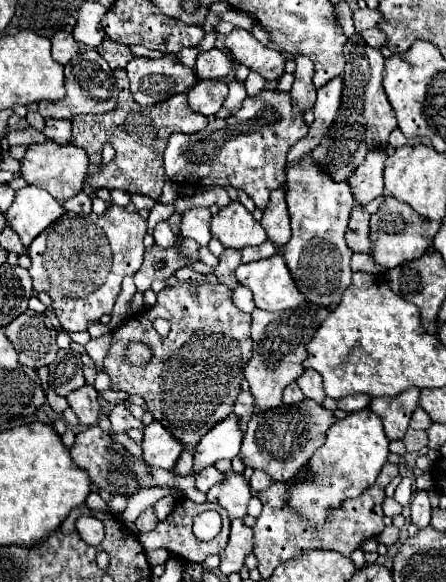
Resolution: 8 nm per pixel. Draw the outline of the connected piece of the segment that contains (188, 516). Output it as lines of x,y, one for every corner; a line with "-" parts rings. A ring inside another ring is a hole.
183,497
183,499
177,501
177,505
175,505
171,517
167,517
165,521
161,521
155,531
141,533
137,539
139,539
139,543
143,545
145,551
163,547
163,549
167,549
169,553
173,553
175,557
181,557
181,559
185,559
185,561
189,561
189,563
203,563
203,561
207,559
207,555
211,555
211,553
221,553
221,551
225,549
227,539
229,539
229,523
231,523
231,519
229,519
227,511
225,511
221,505
215,505
215,503
209,503
209,501
203,503
203,505
197,505
197,503
193,503
191,499
-
207,509
213,509
213,511
221,513
221,517
223,517
223,529
221,529
219,537
215,537
215,539
211,539
211,541
199,541
199,539
193,535
193,529
191,529
191,527
193,527
193,519
195,519
199,513
207,511

